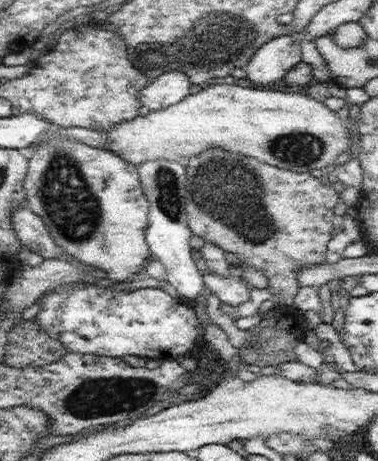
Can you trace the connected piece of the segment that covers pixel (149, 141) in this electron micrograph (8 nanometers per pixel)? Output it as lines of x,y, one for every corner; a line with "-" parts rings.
208,84
202,91
187,95
176,105
149,111
145,116
137,115
137,118
120,122
105,133
105,148
136,167
158,158
181,162
186,166
191,158
210,148
224,148
231,154
243,154
277,168
305,173
333,164
341,153
351,148
347,123
341,121
336,112
327,108
324,102
305,93
287,93
269,88
241,88
235,84

